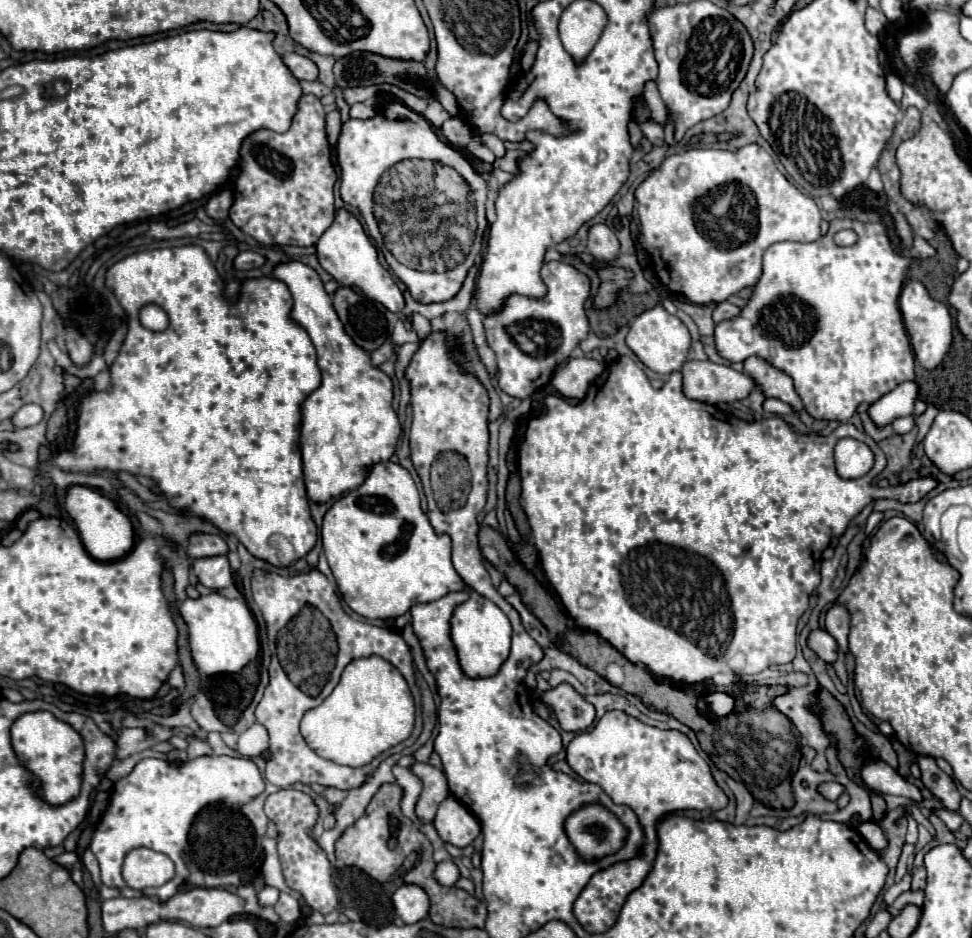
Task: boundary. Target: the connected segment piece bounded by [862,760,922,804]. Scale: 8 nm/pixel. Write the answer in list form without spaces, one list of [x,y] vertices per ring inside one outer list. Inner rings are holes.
[[[870,760],[862,768],[862,778],[878,794],[898,794],[898,796],[906,796],[918,804],[922,802],[920,790],[916,786],[912,786],[910,782],[906,782],[904,778],[900,778],[894,772],[894,768],[890,768],[882,760]]]

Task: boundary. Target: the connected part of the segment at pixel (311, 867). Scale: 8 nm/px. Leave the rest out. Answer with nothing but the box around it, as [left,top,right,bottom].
[264,788,338,914]

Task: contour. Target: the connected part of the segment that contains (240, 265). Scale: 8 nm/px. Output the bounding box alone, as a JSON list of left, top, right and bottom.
[234,250,264,270]

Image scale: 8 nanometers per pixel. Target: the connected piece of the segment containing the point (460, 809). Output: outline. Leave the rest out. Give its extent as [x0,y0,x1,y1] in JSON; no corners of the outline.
[434,796,480,848]

